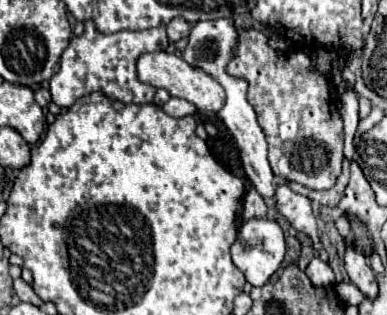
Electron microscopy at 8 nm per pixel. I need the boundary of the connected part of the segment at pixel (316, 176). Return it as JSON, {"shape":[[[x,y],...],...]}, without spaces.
{"shape":[[[243,30],[239,34],[239,44],[233,62],[229,62],[229,74],[243,76],[249,82],[249,104],[257,112],[259,126],[269,144],[269,164],[277,178],[299,182],[311,190],[333,188],[337,176],[341,174],[343,160],[343,120],[337,112],[337,100],[331,94],[327,76],[319,74],[315,62],[303,52],[291,52],[277,56],[267,44],[267,36],[257,30]]]}

